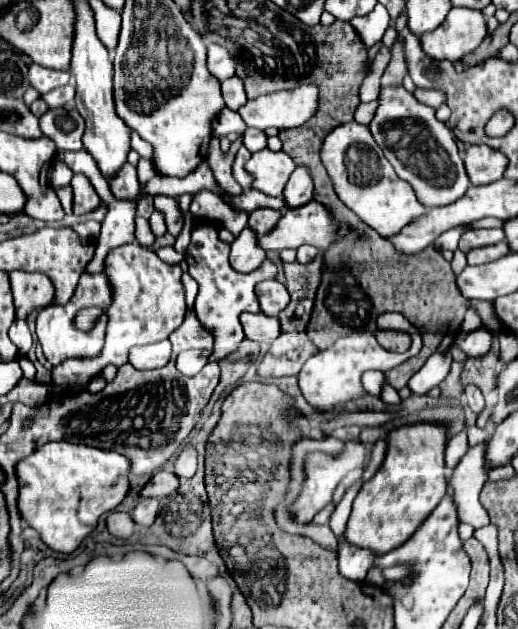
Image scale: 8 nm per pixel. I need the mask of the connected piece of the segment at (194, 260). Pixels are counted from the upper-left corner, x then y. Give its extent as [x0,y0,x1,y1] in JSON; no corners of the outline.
[186,223,276,359]

